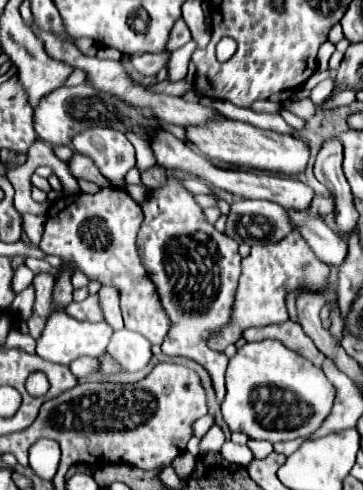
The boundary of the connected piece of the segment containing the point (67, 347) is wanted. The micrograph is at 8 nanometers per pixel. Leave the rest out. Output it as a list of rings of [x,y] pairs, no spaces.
[[[56,309],[54,315],[50,315],[50,319],[48,319],[42,337],[38,339],[36,353],[42,359],[46,359],[46,361],[60,363],[60,365],[70,365],[78,357],[96,357],[101,355],[105,351],[112,334],[112,328],[104,321],[97,323],[76,321],[76,319],[68,317],[64,311]]]

